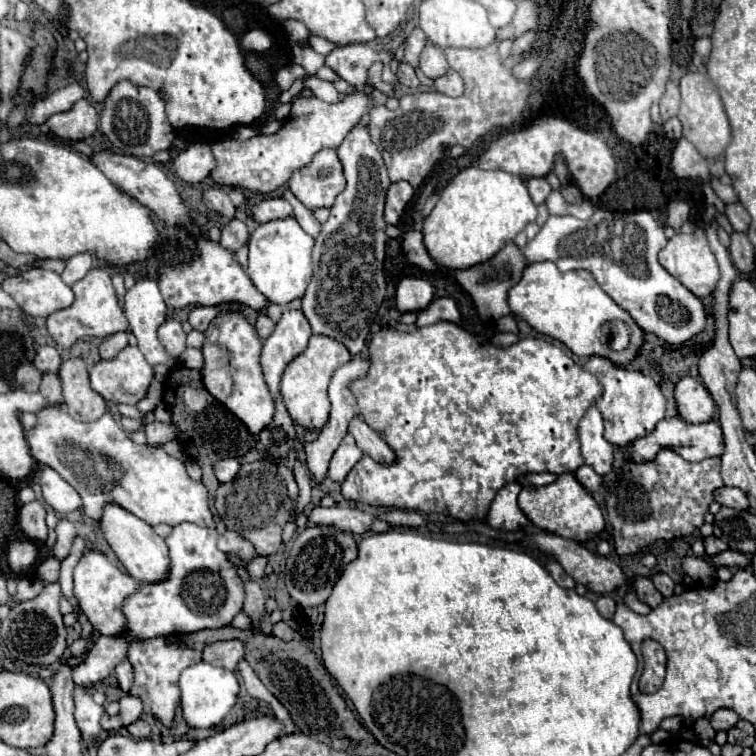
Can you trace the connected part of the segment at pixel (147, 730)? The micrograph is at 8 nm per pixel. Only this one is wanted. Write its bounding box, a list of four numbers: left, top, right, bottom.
[127,718,151,738]

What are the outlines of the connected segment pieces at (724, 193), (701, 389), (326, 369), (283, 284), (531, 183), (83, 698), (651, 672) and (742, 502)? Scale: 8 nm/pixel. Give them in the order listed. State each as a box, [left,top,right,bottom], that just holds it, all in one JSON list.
[[711,178,739,204],[675,378,715,424],[281,336,351,430],[247,218,313,304],[525,178,551,204],[73,686,105,742],[639,642,667,692],[715,486,749,510]]

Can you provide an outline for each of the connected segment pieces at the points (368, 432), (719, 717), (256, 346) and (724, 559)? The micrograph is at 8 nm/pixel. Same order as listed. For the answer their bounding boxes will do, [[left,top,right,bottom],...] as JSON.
[[349,418,397,464],[709,708,739,730],[203,312,273,434],[709,550,749,568]]

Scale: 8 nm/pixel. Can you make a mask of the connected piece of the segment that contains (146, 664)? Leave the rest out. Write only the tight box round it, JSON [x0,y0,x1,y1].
[129,638,201,726]

